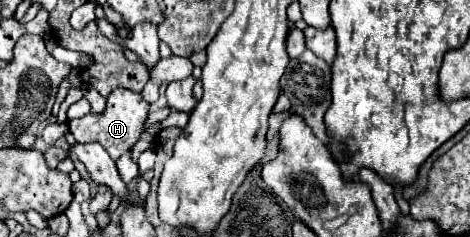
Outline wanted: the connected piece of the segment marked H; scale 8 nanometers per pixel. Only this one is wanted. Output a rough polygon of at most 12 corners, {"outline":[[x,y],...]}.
{"outline":[[114,89],[102,115],[68,121],[80,143],[100,143],[116,161],[144,131],[150,105]]}

